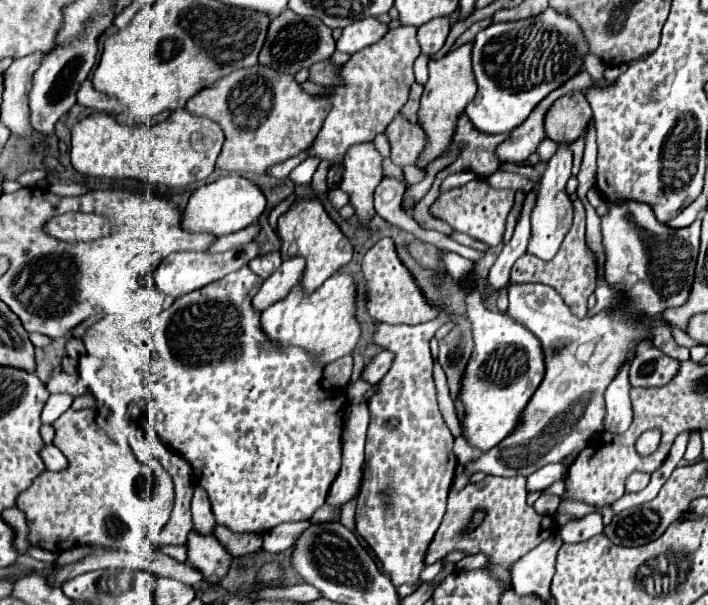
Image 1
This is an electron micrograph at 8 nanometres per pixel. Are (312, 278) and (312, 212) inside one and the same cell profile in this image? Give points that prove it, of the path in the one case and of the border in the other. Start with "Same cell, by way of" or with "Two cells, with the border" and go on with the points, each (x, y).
Same cell, by way of (319, 257)

